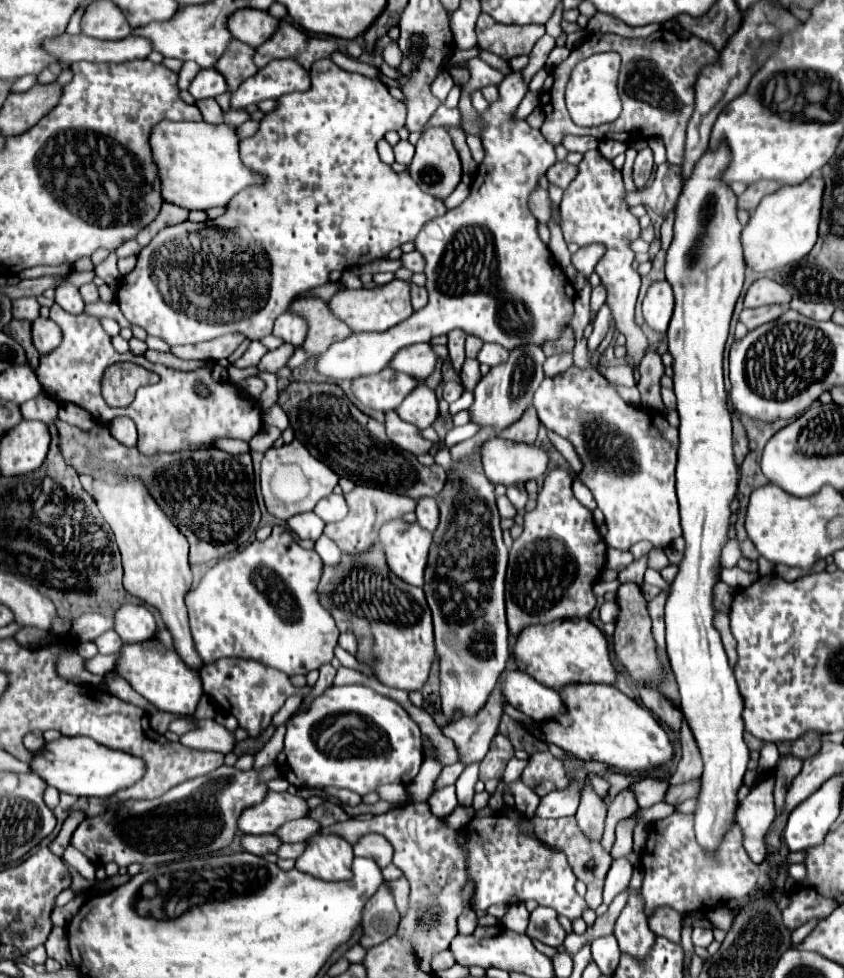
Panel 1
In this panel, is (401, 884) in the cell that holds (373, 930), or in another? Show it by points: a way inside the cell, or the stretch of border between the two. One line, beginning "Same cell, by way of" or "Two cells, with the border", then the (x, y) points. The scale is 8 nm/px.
Two cells, with the border (388, 883), (390, 886), (390, 891), (394, 894), (397, 909), (402, 918)

